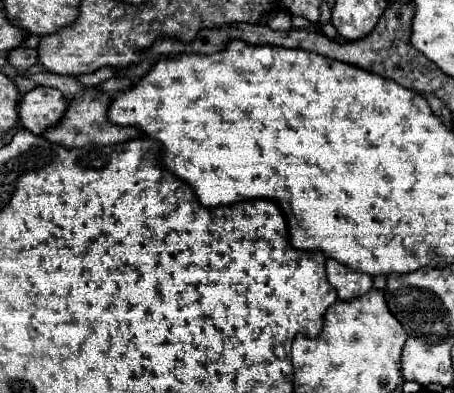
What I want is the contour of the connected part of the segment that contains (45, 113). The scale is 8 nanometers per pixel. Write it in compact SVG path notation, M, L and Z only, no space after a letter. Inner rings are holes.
M37 86L19 100L19 122L33 134L43 134L45 128L59 122L65 112L65 98L57 88Z

